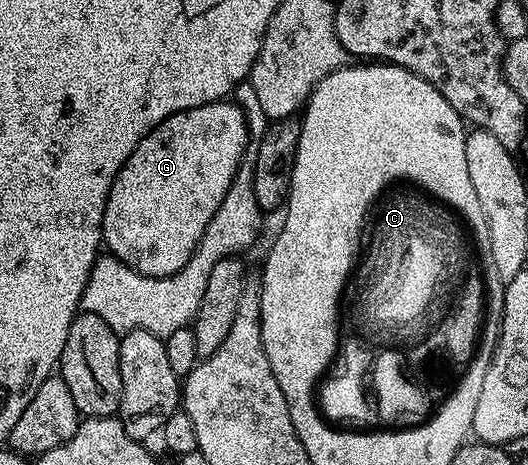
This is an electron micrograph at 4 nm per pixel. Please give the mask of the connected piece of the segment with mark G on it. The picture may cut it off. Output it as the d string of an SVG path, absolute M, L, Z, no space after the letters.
M230 99L185 109L164 119L164 123L156 126L136 151L132 151L112 183L102 220L105 248L140 275L167 277L180 271L194 254L204 227L212 223L212 215L216 215L220 203L224 203L224 195L228 195L228 187L232 187L250 140L250 128L246 126L242 109Z

